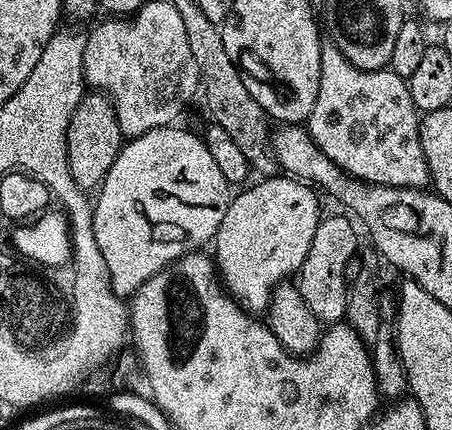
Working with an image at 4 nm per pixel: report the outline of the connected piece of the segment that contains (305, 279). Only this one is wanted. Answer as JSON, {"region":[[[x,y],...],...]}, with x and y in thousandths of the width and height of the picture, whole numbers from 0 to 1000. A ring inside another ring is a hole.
{"region":[[[719,500],[710,509],[704,535],[695,535],[695,563],[686,563],[686,581],[659,635],[659,667],[668,693],[717,758],[748,753],[763,742],[774,658],[770,612],[779,602],[781,612],[792,595],[792,584],[788,586],[790,523],[768,500],[761,502]]]}

